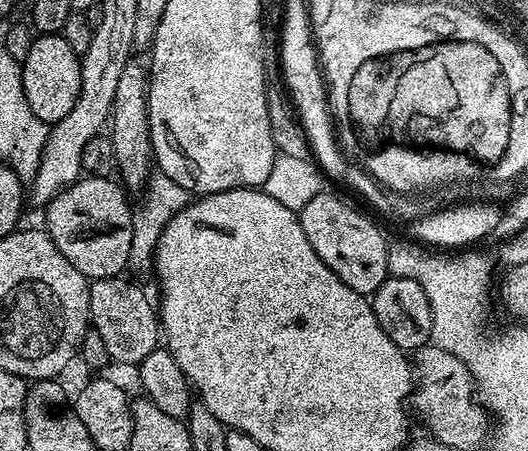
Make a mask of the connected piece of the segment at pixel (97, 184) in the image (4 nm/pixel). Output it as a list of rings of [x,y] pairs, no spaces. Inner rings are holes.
[[[86,176],[61,190],[61,194],[45,206],[45,231],[51,235],[57,250],[61,250],[61,254],[65,254],[65,258],[92,282],[118,277],[126,269],[129,246],[133,242],[133,208],[127,205],[128,193],[118,183],[115,185],[103,176]]]

